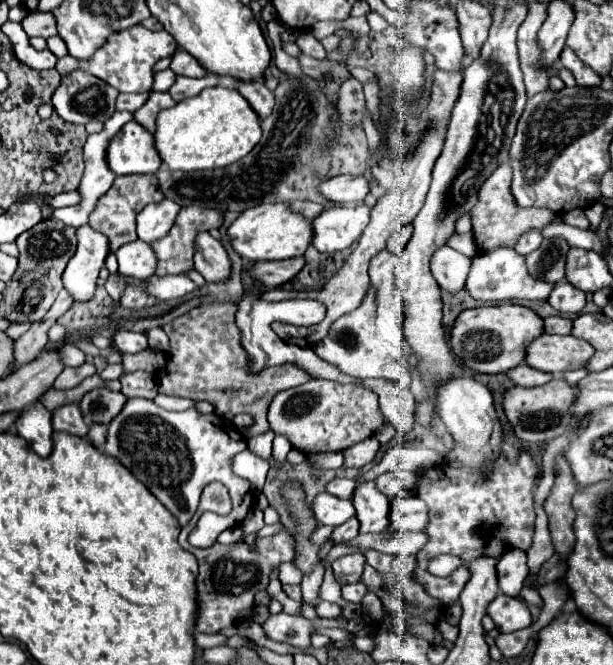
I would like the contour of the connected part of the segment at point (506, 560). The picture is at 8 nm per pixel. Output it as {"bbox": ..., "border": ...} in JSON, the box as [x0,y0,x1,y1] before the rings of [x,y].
{"bbox":[497,550,529,596],"border":[[[521,550],[505,552],[497,562],[497,582],[499,590],[507,596],[517,596],[523,588],[525,578],[529,576],[527,554]]]}

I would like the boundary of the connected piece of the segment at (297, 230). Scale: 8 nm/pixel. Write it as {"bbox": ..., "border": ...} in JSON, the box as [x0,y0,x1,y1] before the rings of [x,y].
{"bbox":[227,204,311,262],"border":[[[259,204],[255,208],[247,208],[227,228],[229,244],[247,262],[303,256],[303,252],[311,244],[311,236],[311,222],[297,212],[291,212],[287,204]]]}

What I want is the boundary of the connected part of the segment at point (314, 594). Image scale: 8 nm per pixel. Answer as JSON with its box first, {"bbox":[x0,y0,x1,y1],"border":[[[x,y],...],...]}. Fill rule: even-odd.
{"bbox":[301,564,323,606],"border":[[[321,564],[315,566],[315,570],[311,574],[307,574],[301,582],[301,588],[303,588],[303,600],[317,606],[319,604],[319,588],[321,588],[321,582],[323,582],[323,568]]]}

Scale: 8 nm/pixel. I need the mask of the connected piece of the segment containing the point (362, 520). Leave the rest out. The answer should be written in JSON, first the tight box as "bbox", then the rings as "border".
{"bbox":[351,480,389,532],"border":[[[373,480],[357,482],[355,496],[351,498],[361,532],[389,530],[389,498],[383,496]]]}

